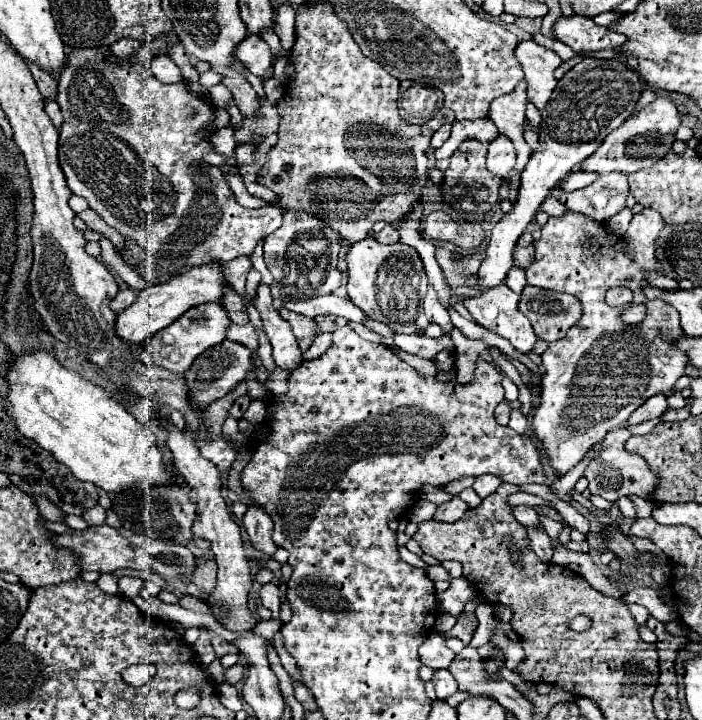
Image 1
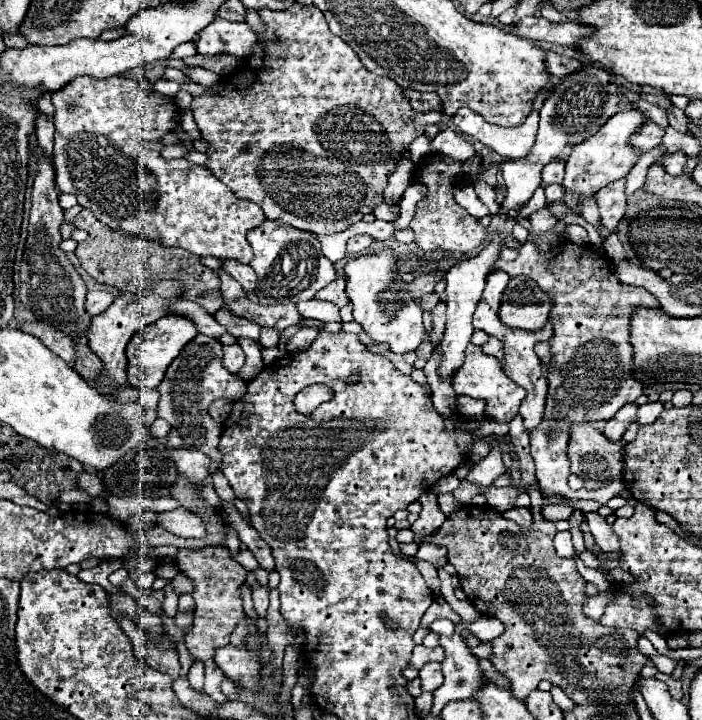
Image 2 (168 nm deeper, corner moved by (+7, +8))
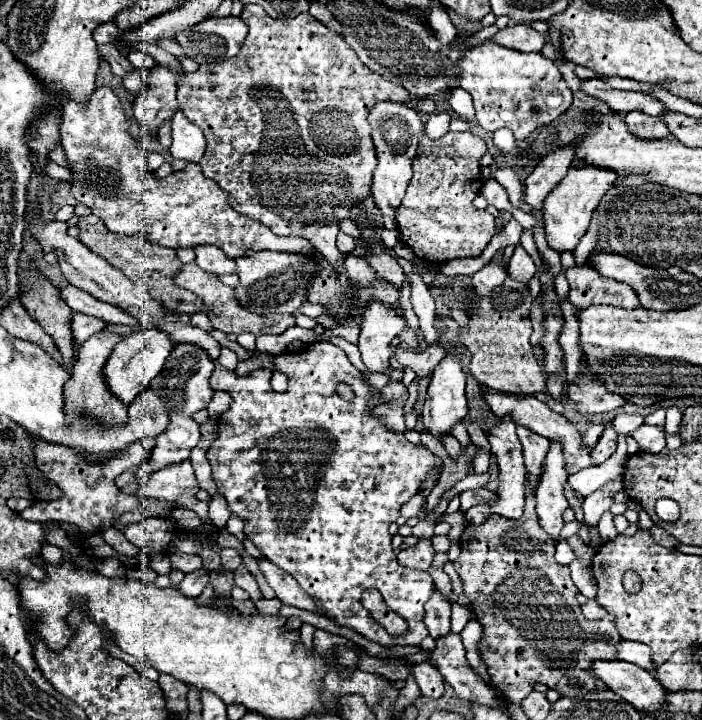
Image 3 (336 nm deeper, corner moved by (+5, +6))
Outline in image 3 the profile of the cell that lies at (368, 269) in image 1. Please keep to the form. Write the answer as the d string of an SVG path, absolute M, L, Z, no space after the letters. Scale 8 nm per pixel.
M372 300L360 314L362 362L370 372L386 372L390 368L390 342L406 328L406 318L390 304Z

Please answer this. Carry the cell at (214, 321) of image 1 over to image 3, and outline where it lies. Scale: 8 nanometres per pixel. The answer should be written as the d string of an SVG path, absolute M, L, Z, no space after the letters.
M144 328L140 332L134 332L126 336L110 354L108 366L104 368L104 378L108 382L108 388L124 402L130 404L142 390L150 386L150 382L162 372L162 366L170 358L172 350L176 348L176 342L170 338L168 332L158 328Z

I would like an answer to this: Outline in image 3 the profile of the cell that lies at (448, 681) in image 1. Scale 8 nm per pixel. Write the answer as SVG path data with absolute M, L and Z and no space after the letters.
M422 662L414 666L414 678L420 686L420 692L430 698L440 698L444 694L444 678L436 666L430 662Z

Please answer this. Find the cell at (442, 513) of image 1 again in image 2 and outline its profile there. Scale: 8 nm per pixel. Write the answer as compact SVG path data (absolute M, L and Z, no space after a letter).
M424 494L422 500L422 512L418 516L418 520L412 524L412 532L414 532L414 542L422 542L426 536L430 536L430 532L436 532L442 522L446 520L446 516L442 514L440 506L436 504L434 496L428 498L430 494Z

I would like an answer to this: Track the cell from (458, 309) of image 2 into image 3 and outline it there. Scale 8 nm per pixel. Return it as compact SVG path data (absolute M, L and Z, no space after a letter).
M452 346L448 350L448 354L444 356L444 360L432 372L432 380L428 386L428 398L426 398L426 404L422 410L422 422L424 422L424 428L428 428L436 438L442 434L450 434L450 428L458 420L464 420L468 414L468 404L466 404L466 396L464 396L466 372L464 372L462 360L464 360L464 356L458 352L456 346Z

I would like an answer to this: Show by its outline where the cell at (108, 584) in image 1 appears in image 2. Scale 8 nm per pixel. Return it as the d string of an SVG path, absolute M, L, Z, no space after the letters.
M122 616L119 624L127 636L132 640L134 656L143 663L147 655L147 641L146 634L139 630L133 621L128 616Z

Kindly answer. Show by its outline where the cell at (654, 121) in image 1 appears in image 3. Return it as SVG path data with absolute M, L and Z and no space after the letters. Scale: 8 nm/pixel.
M576 162L570 166L566 178L548 194L544 202L544 228L546 228L546 240L550 248L564 252L564 250L574 250L578 240L584 236L592 212L598 208L602 196L610 190L618 174L610 168L602 166L592 166L586 162Z

